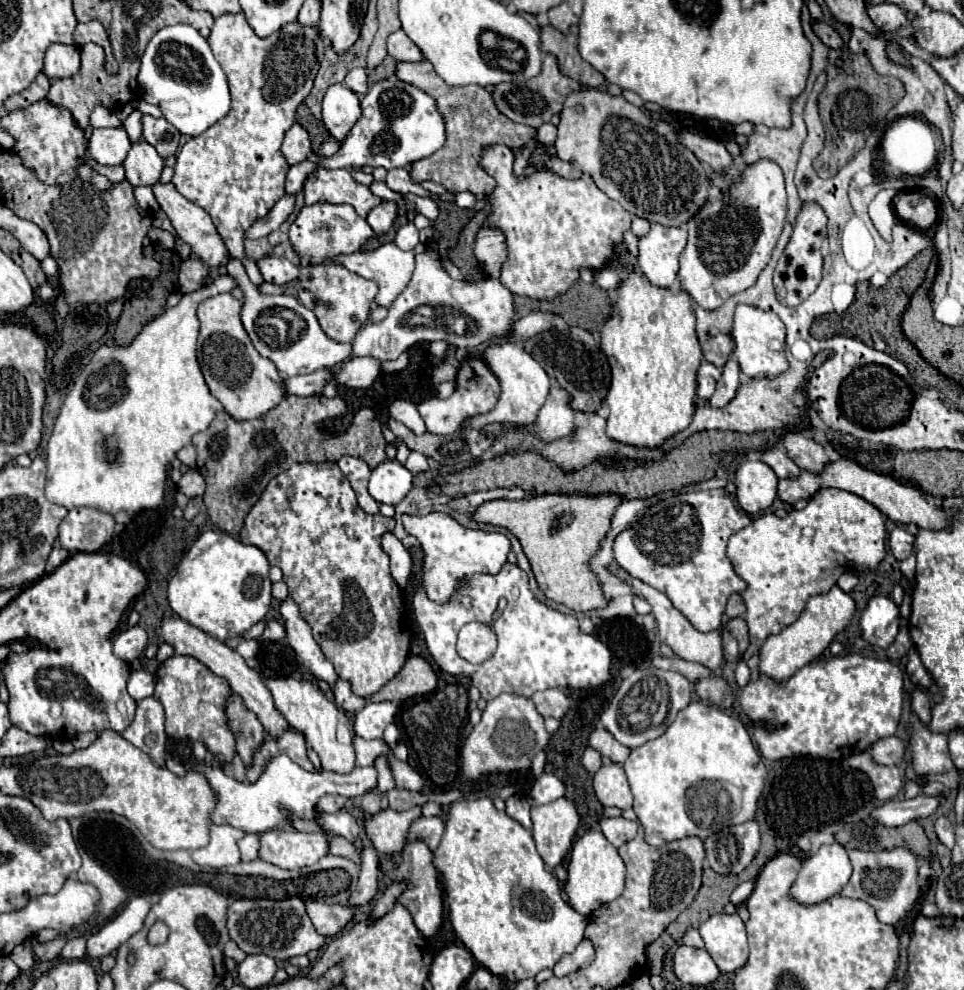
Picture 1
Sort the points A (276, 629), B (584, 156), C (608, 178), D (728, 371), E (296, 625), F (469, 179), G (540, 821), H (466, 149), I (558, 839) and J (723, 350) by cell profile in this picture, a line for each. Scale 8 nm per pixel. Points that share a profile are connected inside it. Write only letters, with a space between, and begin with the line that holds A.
A
B C
D
E
F H
G I
J

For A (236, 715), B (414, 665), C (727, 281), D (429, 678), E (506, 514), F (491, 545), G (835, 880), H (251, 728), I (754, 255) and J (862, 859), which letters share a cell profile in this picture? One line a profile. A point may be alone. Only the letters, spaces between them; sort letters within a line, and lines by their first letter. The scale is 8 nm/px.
A H
B D
C I
E
F
G
J

